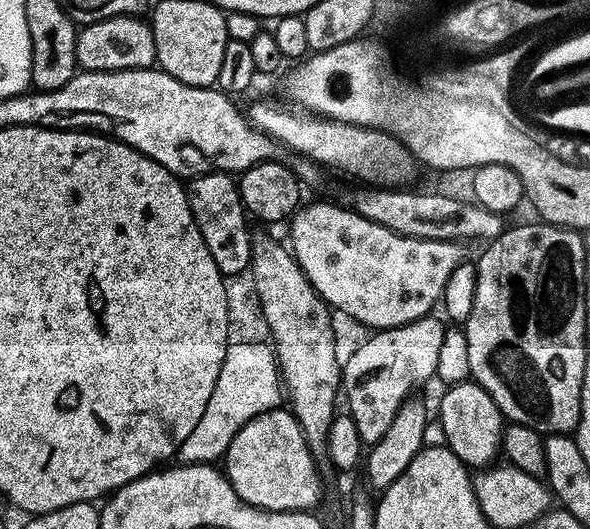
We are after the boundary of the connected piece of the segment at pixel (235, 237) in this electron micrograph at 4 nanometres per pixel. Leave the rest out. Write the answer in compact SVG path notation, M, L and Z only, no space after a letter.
M216 171L203 173L200 177L194 177L188 182L187 192L189 194L191 215L199 227L199 235L203 235L203 243L207 243L207 251L211 251L211 259L215 259L215 267L219 267L219 271L226 278L246 272L253 260L255 241L254 238L249 238L249 225L245 222L247 212L241 201L238 182L227 173L218 173Z

